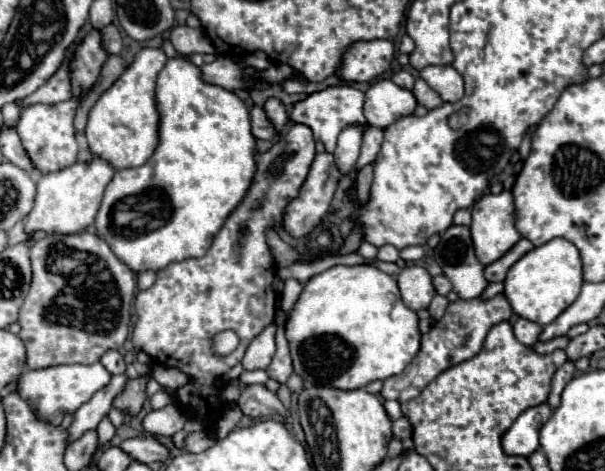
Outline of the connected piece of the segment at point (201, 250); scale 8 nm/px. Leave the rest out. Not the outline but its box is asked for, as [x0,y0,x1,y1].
[94,55,258,273]

